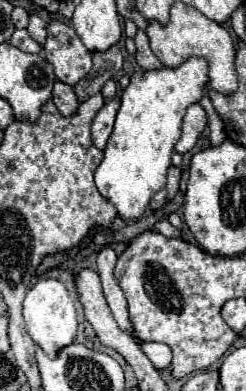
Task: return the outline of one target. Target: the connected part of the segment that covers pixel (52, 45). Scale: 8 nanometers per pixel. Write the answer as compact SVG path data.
M60 21L48 25L44 53L56 77L66 85L76 85L92 67L92 53L82 45L76 31Z

